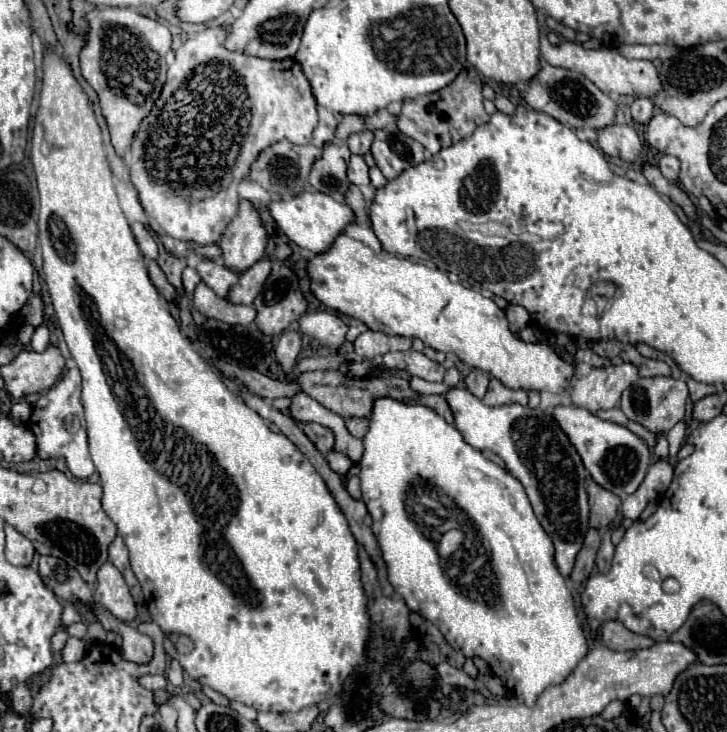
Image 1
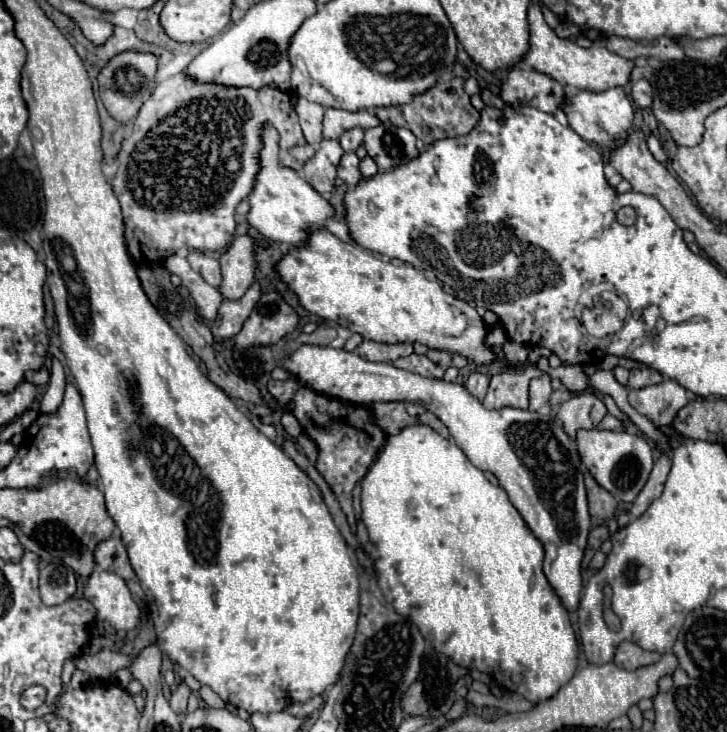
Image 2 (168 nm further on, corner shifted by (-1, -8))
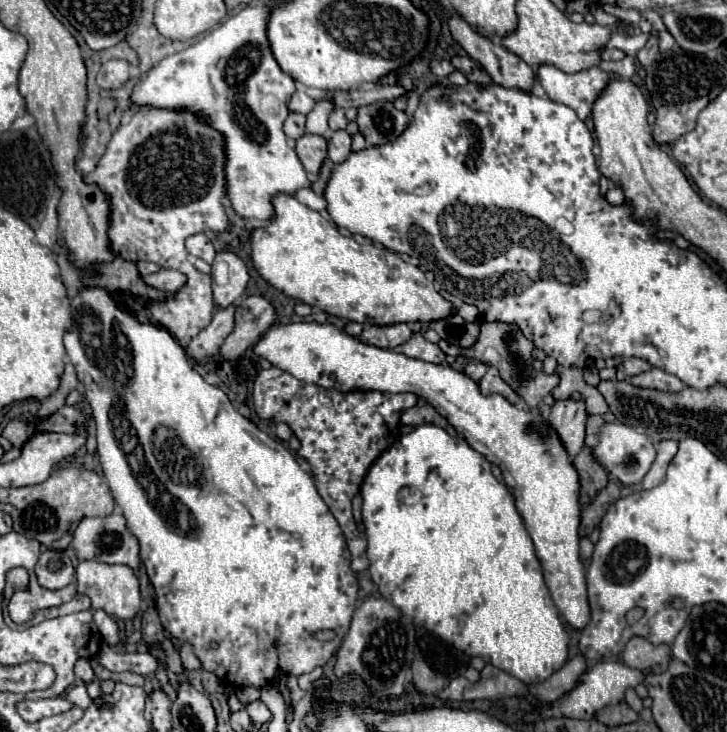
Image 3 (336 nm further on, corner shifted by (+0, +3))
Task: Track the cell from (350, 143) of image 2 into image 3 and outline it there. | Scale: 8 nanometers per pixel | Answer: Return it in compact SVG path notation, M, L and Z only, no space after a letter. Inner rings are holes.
M334 109L330 115L330 131L338 131L338 129L346 129L346 125L350 123L350 115L346 113L346 109Z

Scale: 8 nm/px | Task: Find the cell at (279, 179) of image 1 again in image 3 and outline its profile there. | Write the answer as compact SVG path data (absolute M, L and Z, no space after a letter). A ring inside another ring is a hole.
M290 113L288 119L284 121L284 133L292 141L296 141L298 137L302 137L306 133L306 115Z

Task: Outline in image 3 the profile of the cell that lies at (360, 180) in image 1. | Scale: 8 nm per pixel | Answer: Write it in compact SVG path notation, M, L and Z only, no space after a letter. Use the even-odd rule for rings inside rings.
M336 131L336 133L332 133L332 135L330 135L330 145L328 145L328 157L330 157L336 165L340 165L340 163L346 161L346 157L352 153L350 143L352 143L352 139L350 139L350 135L348 135L346 131Z

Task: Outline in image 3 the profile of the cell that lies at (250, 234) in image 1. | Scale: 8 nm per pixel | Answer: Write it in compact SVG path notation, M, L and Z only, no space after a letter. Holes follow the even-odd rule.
M220 251L216 255L216 261L212 265L212 291L214 291L214 301L218 307L228 307L232 305L240 295L242 291L246 289L248 285L248 267L244 265L244 261L234 253L234 251ZM220 265L226 265L228 269L228 277L218 281L218 267Z

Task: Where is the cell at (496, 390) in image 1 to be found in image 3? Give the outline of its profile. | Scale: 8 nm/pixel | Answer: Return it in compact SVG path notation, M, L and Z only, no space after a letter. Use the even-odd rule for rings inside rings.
M488 367L486 375L482 377L482 381L480 381L478 385L480 385L480 391L482 391L484 395L500 393L500 395L504 395L510 403L514 403L514 405L520 403L518 393L514 393L514 389L510 389L510 385L506 385L506 381L502 381L498 369L494 369L494 367Z

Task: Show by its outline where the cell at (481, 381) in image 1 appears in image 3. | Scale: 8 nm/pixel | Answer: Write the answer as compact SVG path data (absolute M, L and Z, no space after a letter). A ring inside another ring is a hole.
M470 361L470 363L466 365L464 373L466 373L472 381L476 381L476 383L478 383L478 381L484 377L484 373L486 373L486 365L484 365L484 363L480 363L480 361Z

